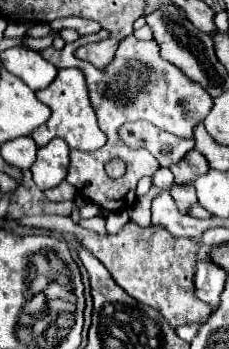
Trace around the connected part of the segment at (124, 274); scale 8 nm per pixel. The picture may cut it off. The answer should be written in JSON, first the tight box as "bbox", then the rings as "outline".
{"bbox":[18,215,212,329],"outline":[[[38,215],[38,217],[22,217],[18,219],[22,227],[36,227],[48,231],[60,231],[74,235],[82,247],[86,247],[100,263],[110,271],[112,279],[134,299],[144,305],[158,309],[166,321],[176,329],[190,323],[204,323],[212,309],[196,299],[194,295],[194,273],[196,273],[196,257],[200,247],[190,239],[174,239],[168,231],[160,227],[142,229],[136,223],[128,221],[116,235],[98,235],[94,231],[82,229],[70,217],[54,217],[54,215]]]}

